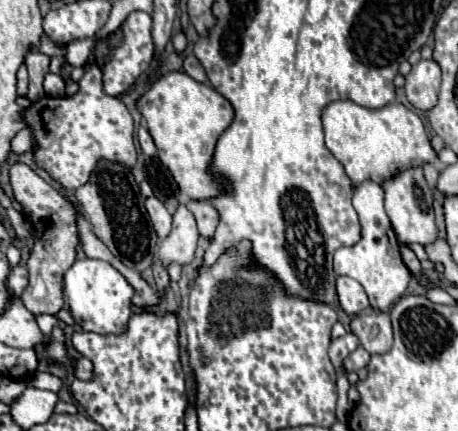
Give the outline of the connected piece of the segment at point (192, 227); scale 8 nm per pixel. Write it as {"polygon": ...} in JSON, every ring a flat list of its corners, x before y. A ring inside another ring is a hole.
{"polygon":[[180,204,174,214,172,232,168,234,168,238,160,242,158,260,162,262,164,268,168,268,168,264,172,262,180,266,188,266,194,260,196,244,198,244,198,230,194,216,192,212,188,212,184,204]]}

